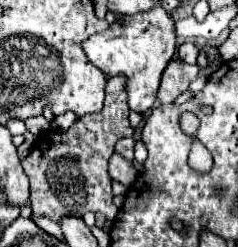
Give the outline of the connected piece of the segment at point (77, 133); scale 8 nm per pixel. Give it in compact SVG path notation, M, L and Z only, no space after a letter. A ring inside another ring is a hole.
M113 76L107 80L101 112L79 118L67 132L47 132L37 138L35 150L23 160L23 170L31 180L31 206L35 216L61 222L65 216L83 218L85 212L101 212L109 222L115 220L119 208L111 202L113 192L107 164L115 152L115 142L123 136L133 136L127 116L125 78Z

